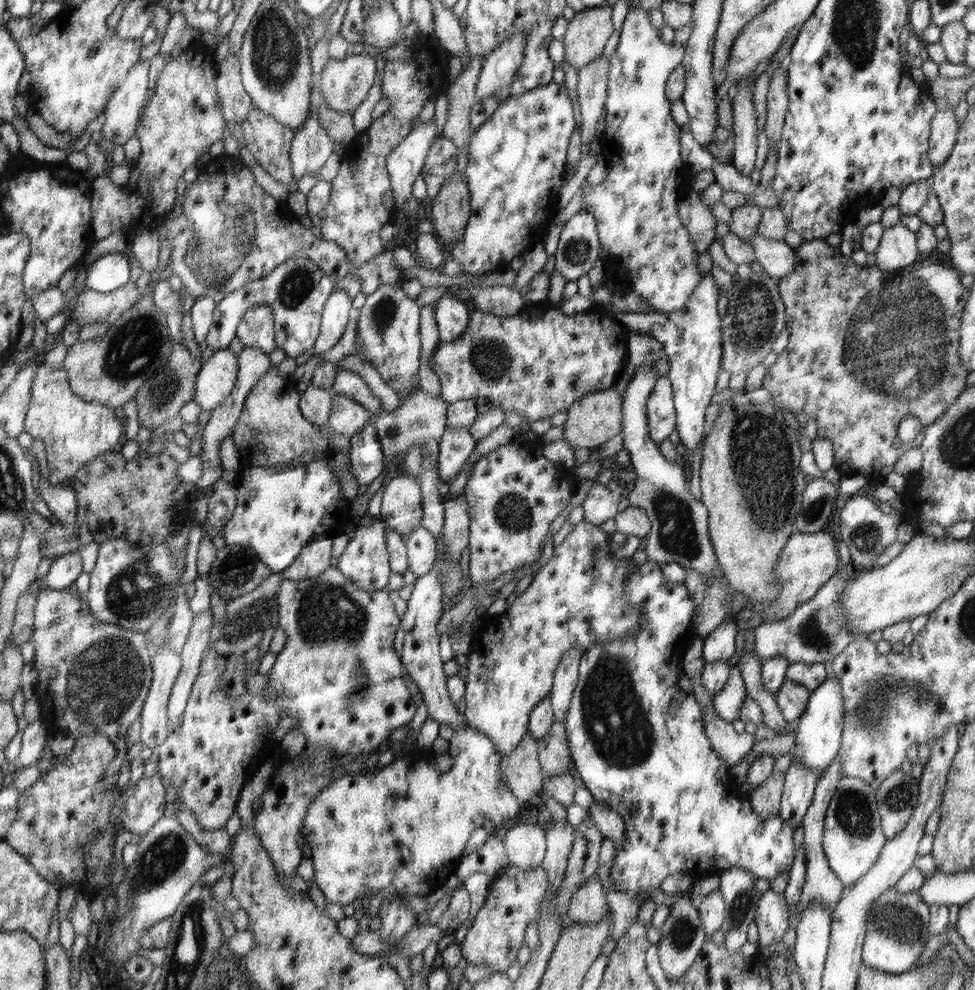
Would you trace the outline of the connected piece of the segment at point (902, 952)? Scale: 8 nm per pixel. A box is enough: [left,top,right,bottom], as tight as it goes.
[862,888,932,974]

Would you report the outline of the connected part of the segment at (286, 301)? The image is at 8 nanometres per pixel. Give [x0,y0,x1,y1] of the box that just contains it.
[205,256,336,358]

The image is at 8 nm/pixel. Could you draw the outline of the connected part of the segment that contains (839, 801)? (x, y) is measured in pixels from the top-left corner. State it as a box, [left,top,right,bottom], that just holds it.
[823,775,888,887]

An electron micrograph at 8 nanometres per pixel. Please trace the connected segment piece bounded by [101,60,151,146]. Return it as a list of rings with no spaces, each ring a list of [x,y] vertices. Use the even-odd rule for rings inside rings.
[[[150,60],[137,63],[107,102],[102,114],[101,134],[114,144],[126,144],[139,126],[141,112],[149,100],[150,63]]]

